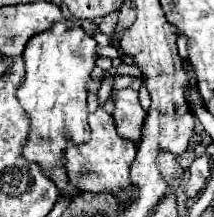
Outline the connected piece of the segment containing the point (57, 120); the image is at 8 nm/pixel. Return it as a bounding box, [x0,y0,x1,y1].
[16,24,96,198]

